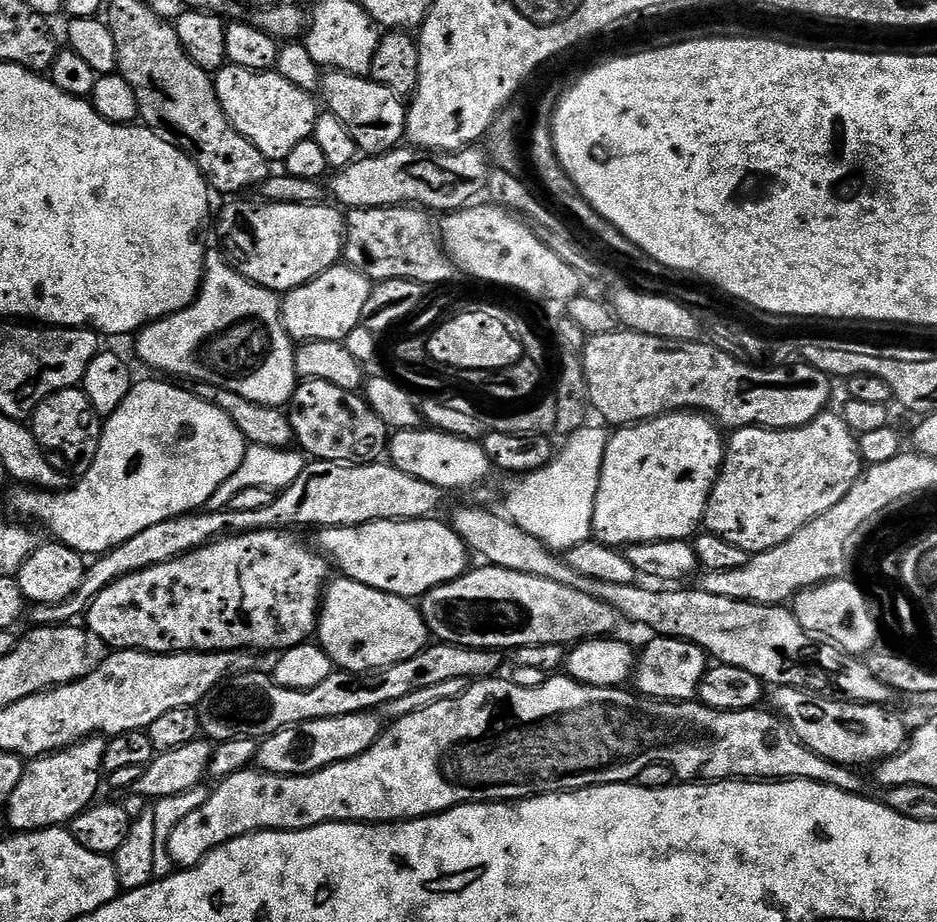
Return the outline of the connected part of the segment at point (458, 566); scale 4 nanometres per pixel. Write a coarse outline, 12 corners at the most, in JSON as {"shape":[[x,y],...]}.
{"shape":[[440,518],[322,528],[347,579],[422,598],[470,568]]}

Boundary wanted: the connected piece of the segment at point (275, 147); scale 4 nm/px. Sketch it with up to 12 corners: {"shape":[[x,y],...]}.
{"shape":[[228,62],[226,118],[268,161],[311,137],[313,93]]}

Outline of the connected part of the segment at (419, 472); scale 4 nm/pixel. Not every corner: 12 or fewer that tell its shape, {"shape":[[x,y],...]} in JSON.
{"shape":[[393,431],[391,463],[445,490],[483,485],[483,443]]}

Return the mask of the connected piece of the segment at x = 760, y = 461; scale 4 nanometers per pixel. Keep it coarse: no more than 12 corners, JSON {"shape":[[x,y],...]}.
{"shape":[[839,411],[735,429],[703,527],[749,554],[862,471]]}

